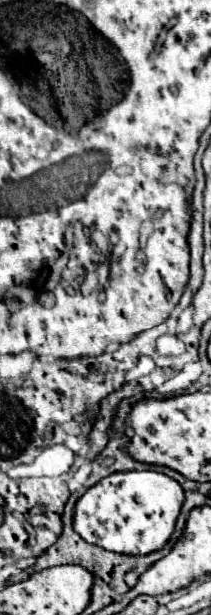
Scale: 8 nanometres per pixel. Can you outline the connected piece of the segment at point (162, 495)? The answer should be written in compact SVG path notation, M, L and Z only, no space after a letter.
M124 471L104 477L76 503L74 531L92 545L124 555L148 555L162 549L174 533L184 503L184 489L158 471Z

